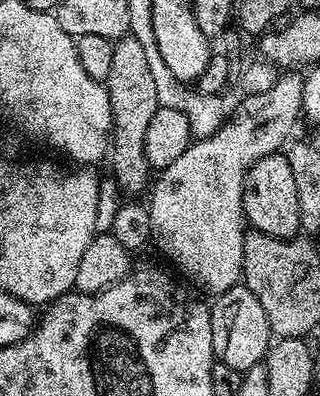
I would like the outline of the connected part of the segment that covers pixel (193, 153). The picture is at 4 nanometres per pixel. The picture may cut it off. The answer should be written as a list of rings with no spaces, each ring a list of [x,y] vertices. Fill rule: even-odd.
[[[287,71],[280,74],[278,81],[274,83],[268,92],[246,95],[240,98],[241,101],[237,107],[232,108],[229,118],[224,120],[222,126],[216,128],[214,134],[210,135],[209,138],[194,140],[185,152],[181,153],[181,156],[177,157],[176,161],[173,161],[173,164],[162,168],[155,185],[152,184],[151,199],[147,201],[152,244],[156,245],[175,266],[179,267],[183,274],[193,279],[203,288],[211,290],[212,294],[216,295],[228,291],[231,287],[236,286],[242,278],[242,249],[247,232],[247,223],[243,217],[243,183],[246,170],[260,160],[261,157],[276,154],[288,142],[287,137],[292,133],[297,119],[299,121],[302,114],[302,83],[303,77],[298,72]]]

